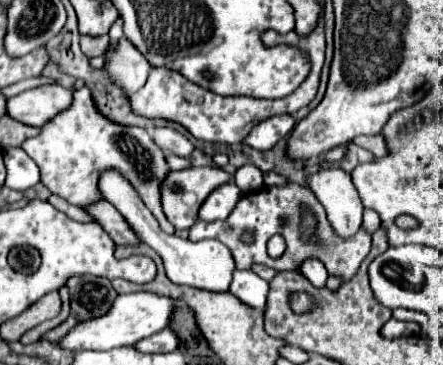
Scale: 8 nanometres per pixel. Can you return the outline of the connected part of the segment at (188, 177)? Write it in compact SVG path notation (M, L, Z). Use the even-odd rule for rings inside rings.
M218 166L212 168L186 168L180 172L170 172L168 178L162 184L162 208L164 214L168 216L168 220L178 228L178 230L188 230L196 220L198 220L198 208L202 206L202 202L208 198L208 194L212 190L216 190L218 186L226 184L234 180L234 176Z

